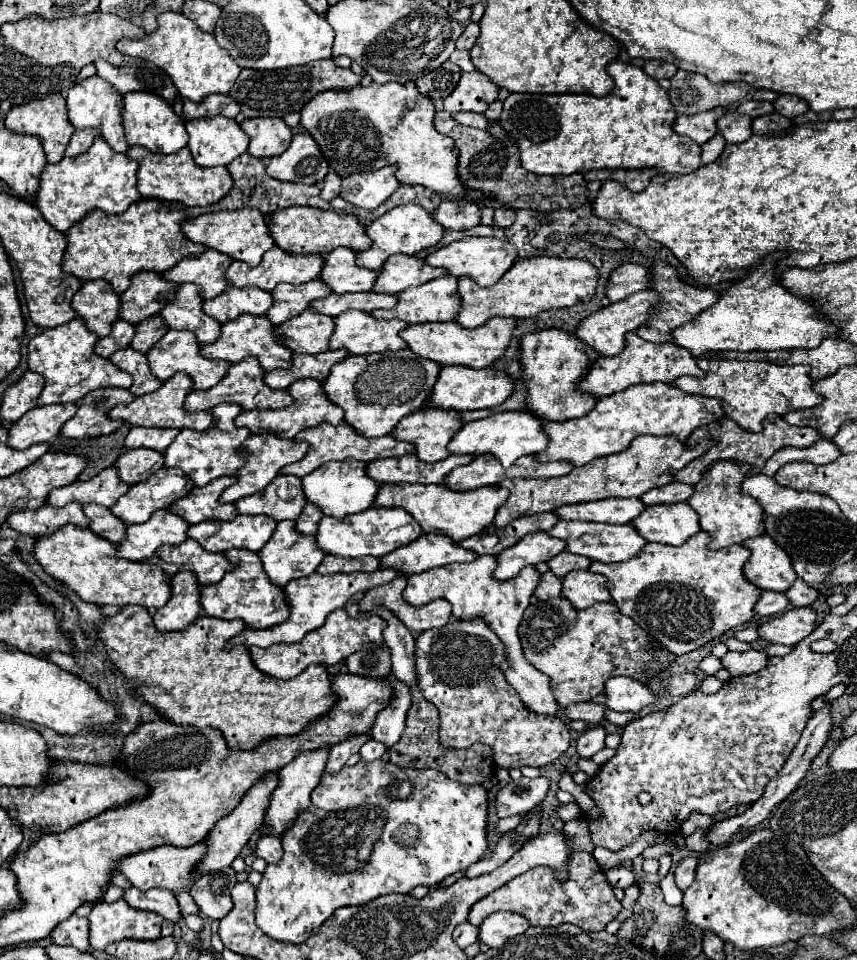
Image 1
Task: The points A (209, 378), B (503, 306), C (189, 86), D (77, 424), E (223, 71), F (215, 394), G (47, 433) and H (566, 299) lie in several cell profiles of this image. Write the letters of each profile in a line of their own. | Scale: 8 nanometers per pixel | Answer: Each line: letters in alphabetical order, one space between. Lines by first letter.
A
B H
C E
D
F
G

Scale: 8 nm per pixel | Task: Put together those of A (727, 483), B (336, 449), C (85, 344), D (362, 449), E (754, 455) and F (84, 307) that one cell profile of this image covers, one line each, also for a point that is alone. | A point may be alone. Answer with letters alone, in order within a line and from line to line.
A
B D
C
E
F

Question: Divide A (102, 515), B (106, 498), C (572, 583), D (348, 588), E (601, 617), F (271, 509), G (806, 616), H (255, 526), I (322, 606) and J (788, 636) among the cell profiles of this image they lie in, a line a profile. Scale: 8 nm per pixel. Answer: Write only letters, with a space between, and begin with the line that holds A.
A
B
C
D I
E
F
G J
H

